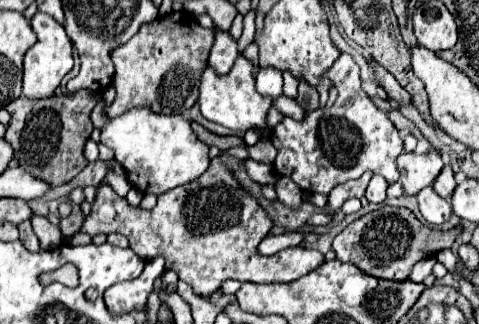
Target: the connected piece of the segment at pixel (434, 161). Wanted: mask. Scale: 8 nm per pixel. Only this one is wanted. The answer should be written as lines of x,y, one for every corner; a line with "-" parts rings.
438,152
428,154
400,154
398,156
398,170
400,170
400,184
408,196
418,194
422,188
432,186
436,176
442,170
442,158

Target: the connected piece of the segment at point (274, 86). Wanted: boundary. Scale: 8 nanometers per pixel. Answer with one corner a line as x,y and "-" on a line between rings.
260,68
256,76
256,90
262,96
268,96
272,100
282,96
282,72
276,72
274,68

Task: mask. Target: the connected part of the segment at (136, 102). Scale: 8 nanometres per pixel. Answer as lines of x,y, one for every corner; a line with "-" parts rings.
184,10
156,18
152,24
144,24
138,30
138,34
134,34
124,46
120,46
112,52
112,60
116,66
112,84
116,88
116,98
106,108
106,115
113,118
132,108
150,108
156,114
182,114
182,112
190,110
198,100
200,76
206,68
206,60
208,60
210,48
214,44
212,38
214,38
214,32
202,28
196,22
196,18

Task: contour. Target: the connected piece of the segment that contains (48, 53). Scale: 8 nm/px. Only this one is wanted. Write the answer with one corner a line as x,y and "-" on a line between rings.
36,12
36,16
30,20
30,26
36,32
38,42
24,56
24,96
26,98
48,98
54,94
62,78
74,66
72,42
68,40
62,24
58,24
50,16
44,16
42,12

